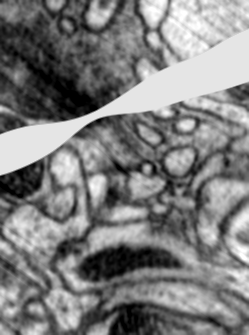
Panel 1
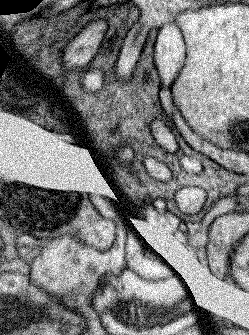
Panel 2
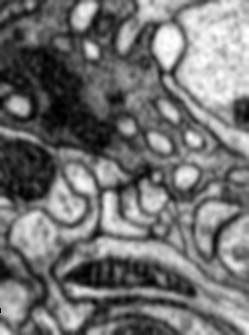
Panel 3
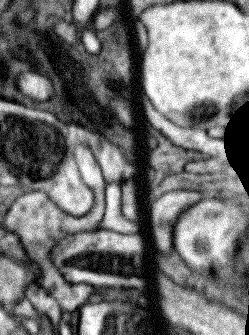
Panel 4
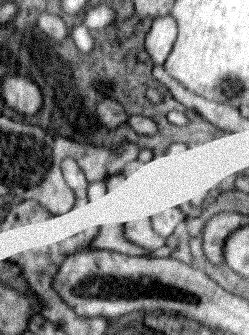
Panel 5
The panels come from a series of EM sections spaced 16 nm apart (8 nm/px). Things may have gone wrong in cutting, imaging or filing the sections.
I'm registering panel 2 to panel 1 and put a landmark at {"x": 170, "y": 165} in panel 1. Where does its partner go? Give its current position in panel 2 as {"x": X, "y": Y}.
{"x": 181, "y": 203}

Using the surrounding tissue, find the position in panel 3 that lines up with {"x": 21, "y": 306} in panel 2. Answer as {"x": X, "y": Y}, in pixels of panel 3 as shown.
{"x": 0, "y": 262}

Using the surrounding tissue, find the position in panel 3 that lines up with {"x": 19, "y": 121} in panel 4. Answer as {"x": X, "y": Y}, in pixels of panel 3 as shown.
{"x": 0, "y": 140}

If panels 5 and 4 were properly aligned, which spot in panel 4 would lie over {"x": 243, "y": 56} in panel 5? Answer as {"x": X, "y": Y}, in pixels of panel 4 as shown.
{"x": 224, "y": 84}

